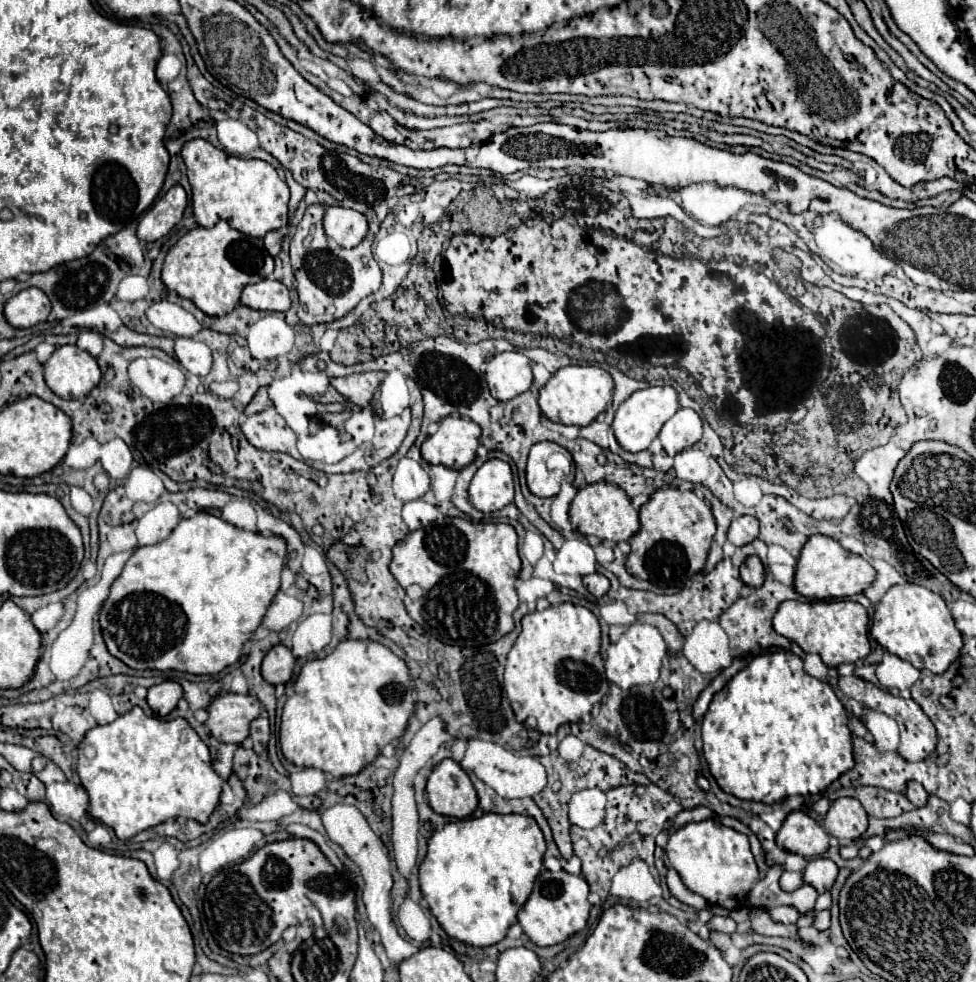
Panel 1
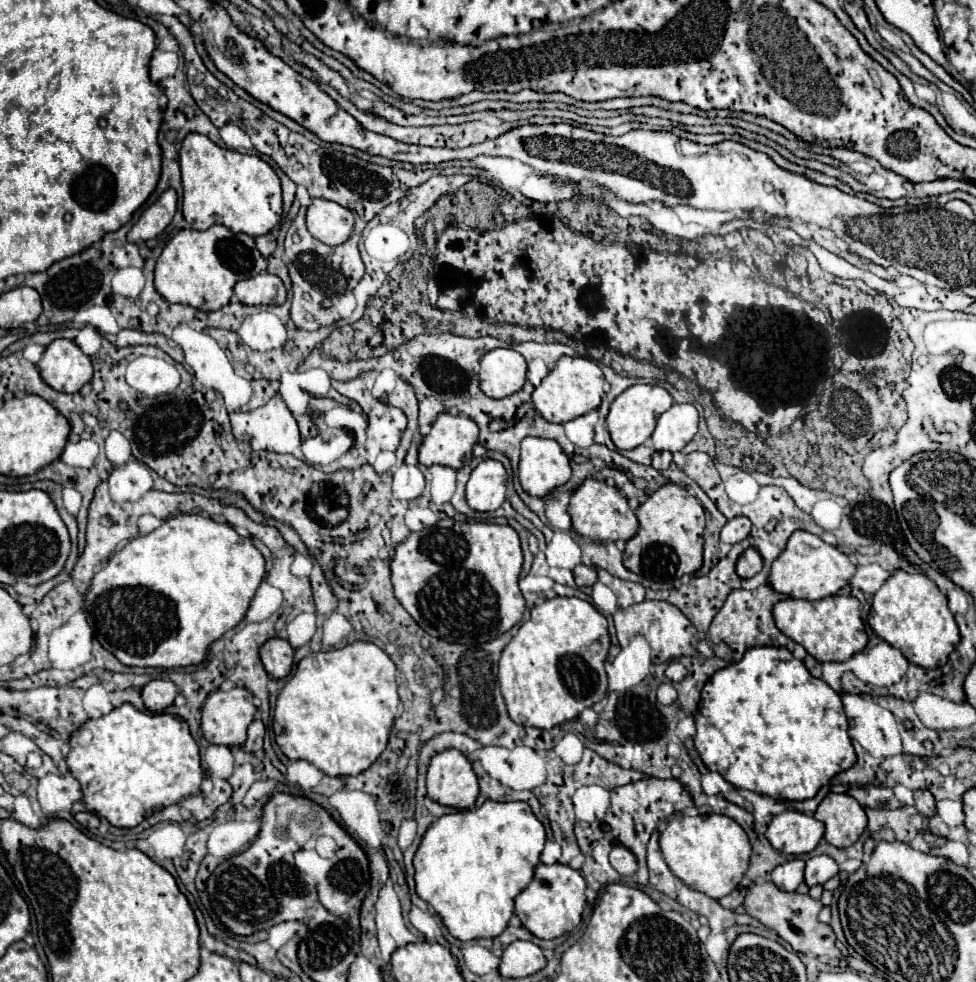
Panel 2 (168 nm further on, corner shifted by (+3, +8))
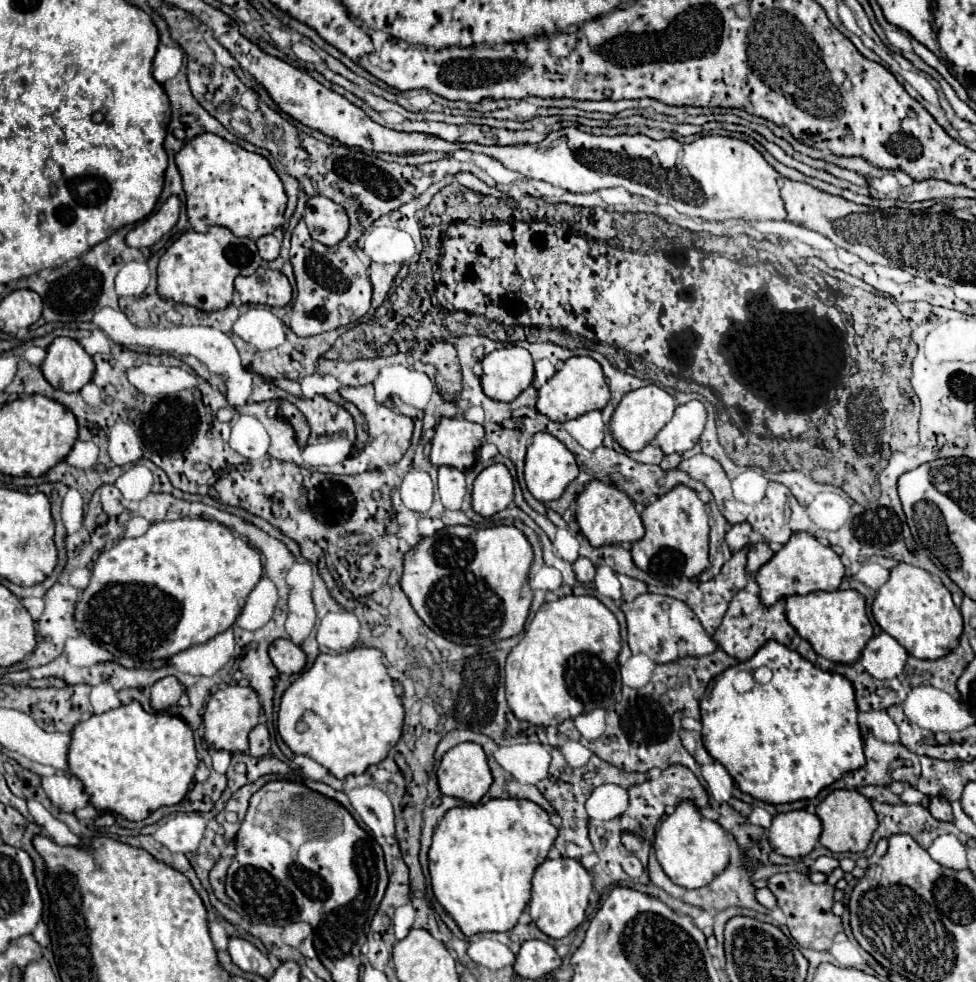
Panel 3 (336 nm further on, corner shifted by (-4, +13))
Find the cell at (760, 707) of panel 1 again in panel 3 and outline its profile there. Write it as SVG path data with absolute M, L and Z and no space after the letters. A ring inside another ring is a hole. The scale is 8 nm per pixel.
M769 640L755 652L751 660L739 662L727 672L721 672L709 684L709 706L703 710L703 746L707 752L727 768L741 792L769 802L785 804L803 798L815 798L825 786L831 786L843 774L857 770L865 764L863 756L863 738L857 724L857 704L851 682L835 672L825 672L799 656L795 650L789 650L783 644ZM767 666L773 672L771 682L755 684L753 690L739 694L733 688L733 678L739 670L755 672L757 668Z

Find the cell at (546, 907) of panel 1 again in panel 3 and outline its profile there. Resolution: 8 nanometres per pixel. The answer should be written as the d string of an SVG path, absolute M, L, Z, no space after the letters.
M545 860L541 866L537 866L533 876L529 914L541 932L545 932L551 938L563 938L585 920L585 908L589 904L591 890L593 876L577 860Z

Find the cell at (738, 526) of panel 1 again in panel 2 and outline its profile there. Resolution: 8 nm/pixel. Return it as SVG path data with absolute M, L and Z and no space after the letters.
M734 517L730 519L724 529L720 531L720 539L728 545L734 545L734 543L740 543L742 539L746 539L750 535L750 521L748 517Z

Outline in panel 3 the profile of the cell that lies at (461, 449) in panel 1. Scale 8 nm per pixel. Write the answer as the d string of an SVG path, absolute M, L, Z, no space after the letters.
M443 418L431 440L431 464L469 470L483 444L483 426L465 418Z

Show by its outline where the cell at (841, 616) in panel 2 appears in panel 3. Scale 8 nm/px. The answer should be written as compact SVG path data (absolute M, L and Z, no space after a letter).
M835 590L835 592L811 592L807 596L787 596L785 614L789 624L799 632L801 638L811 642L813 650L839 664L849 664L857 660L873 636L873 626L867 618L865 598L857 590Z

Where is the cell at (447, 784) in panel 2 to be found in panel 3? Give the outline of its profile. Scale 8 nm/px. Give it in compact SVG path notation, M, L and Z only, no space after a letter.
M463 742L447 750L439 764L437 780L445 796L461 798L469 804L479 804L493 782L485 752L475 742Z

